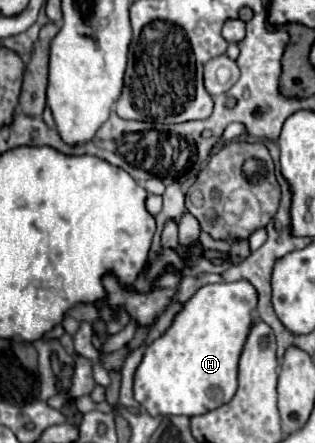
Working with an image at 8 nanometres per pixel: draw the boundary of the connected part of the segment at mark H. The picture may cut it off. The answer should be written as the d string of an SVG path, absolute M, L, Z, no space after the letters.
M222 282L222 284L206 284L198 288L192 298L182 306L182 310L174 316L170 328L156 338L144 352L144 358L134 374L134 400L150 414L150 416L198 416L208 410L214 410L226 404L236 388L238 374L238 358L248 336L248 328L254 322L256 308L256 290L250 282Z

